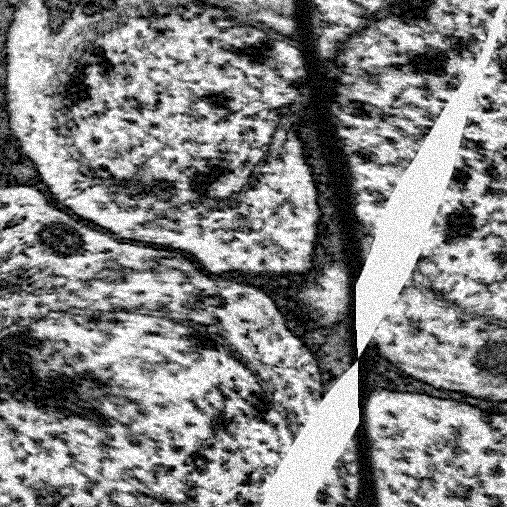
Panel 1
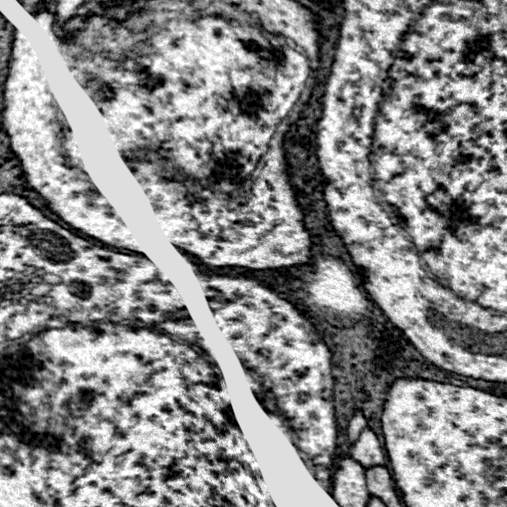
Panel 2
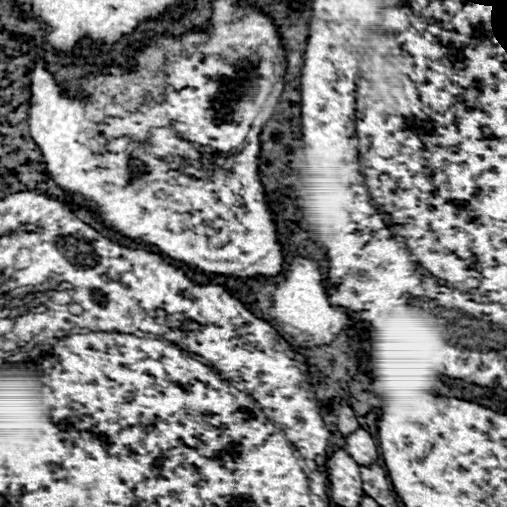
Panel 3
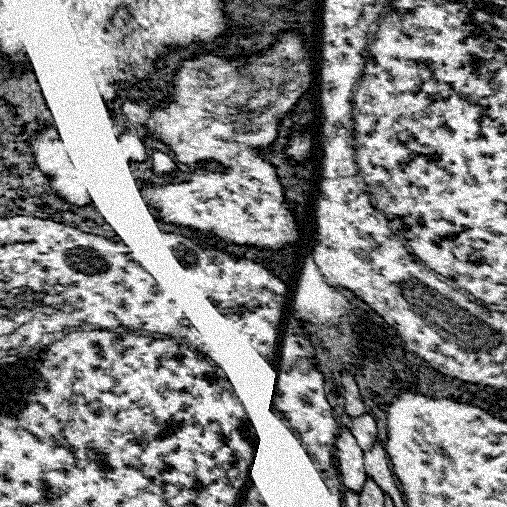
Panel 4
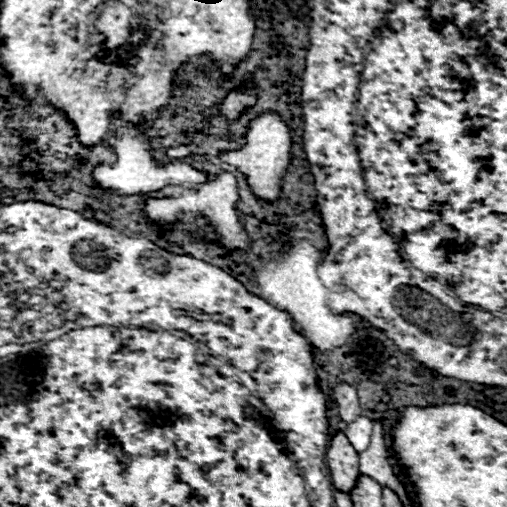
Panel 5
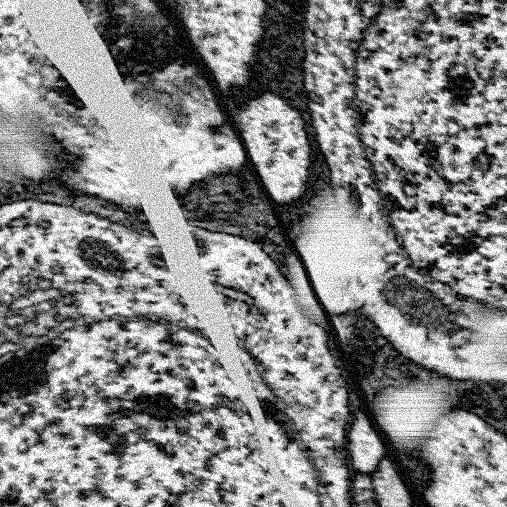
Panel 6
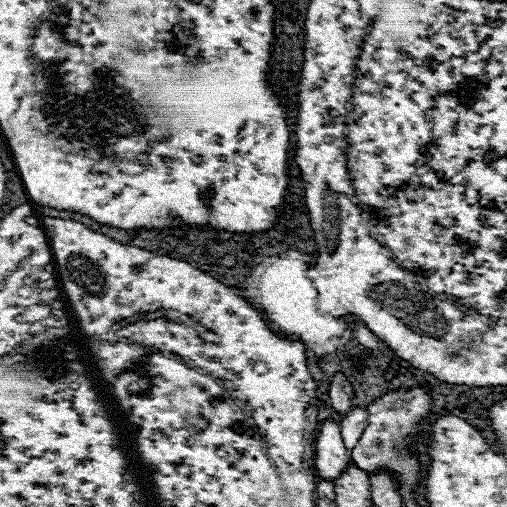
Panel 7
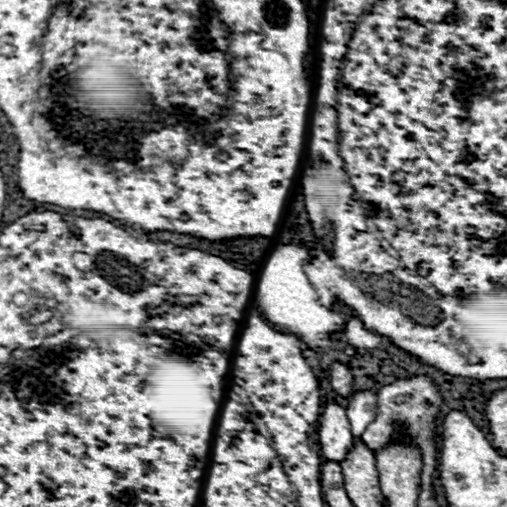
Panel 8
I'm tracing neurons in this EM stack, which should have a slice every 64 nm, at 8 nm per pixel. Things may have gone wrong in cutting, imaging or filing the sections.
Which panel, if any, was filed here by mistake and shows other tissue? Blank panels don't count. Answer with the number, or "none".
none

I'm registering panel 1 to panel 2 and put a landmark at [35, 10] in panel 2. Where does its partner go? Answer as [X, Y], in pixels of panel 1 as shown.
[26, 23]

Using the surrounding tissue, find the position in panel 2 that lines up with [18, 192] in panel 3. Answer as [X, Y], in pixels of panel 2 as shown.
[0, 195]

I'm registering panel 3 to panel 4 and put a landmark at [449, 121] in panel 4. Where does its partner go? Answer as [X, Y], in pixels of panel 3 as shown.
[450, 143]

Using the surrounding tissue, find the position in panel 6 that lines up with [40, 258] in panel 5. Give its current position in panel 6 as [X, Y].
[42, 253]

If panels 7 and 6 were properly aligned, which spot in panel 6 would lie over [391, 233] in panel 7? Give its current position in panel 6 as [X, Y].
[402, 224]

